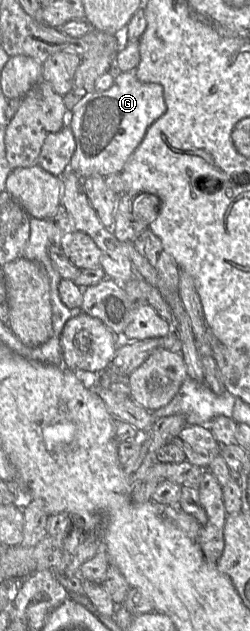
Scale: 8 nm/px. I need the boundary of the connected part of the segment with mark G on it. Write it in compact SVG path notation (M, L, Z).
M116 71L114 84L108 90L94 91L69 114L67 124L76 142L69 170L83 179L121 173L148 128L165 111L164 92L160 84L139 81L135 71Z

